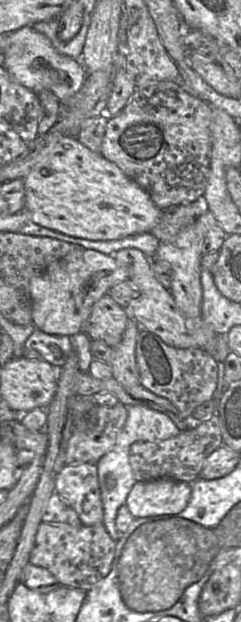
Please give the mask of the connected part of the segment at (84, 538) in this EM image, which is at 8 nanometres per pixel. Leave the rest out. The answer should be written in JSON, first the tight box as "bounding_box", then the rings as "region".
{"bounding_box":[29,523,115,590],"region":[[[41,523],[29,563],[46,568],[62,585],[89,590],[110,572],[115,546],[103,524],[73,527],[66,523]]]}

